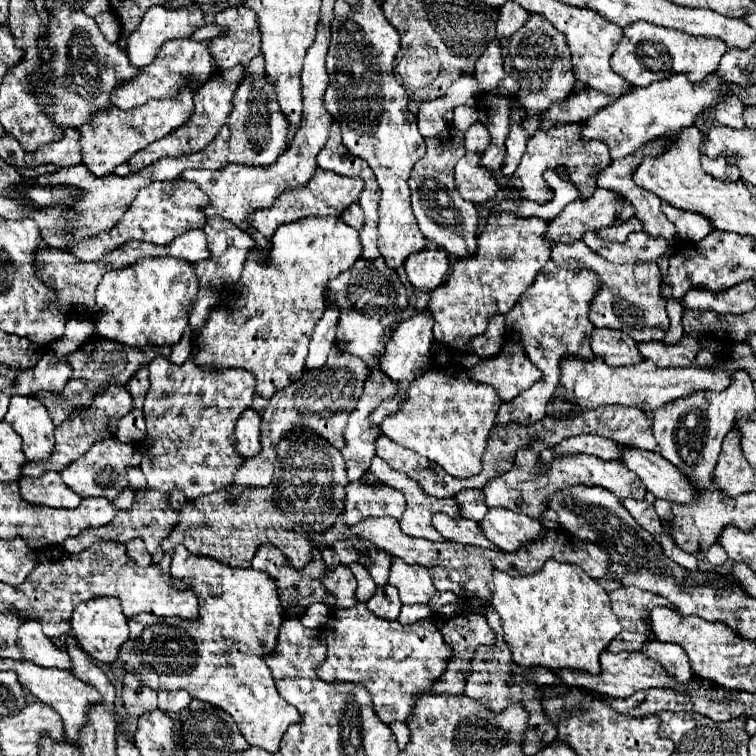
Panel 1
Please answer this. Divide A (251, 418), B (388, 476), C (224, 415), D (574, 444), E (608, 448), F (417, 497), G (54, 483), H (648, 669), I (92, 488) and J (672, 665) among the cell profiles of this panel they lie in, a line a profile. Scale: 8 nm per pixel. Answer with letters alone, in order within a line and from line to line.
A
B F
C
D E
G
H
I
J

